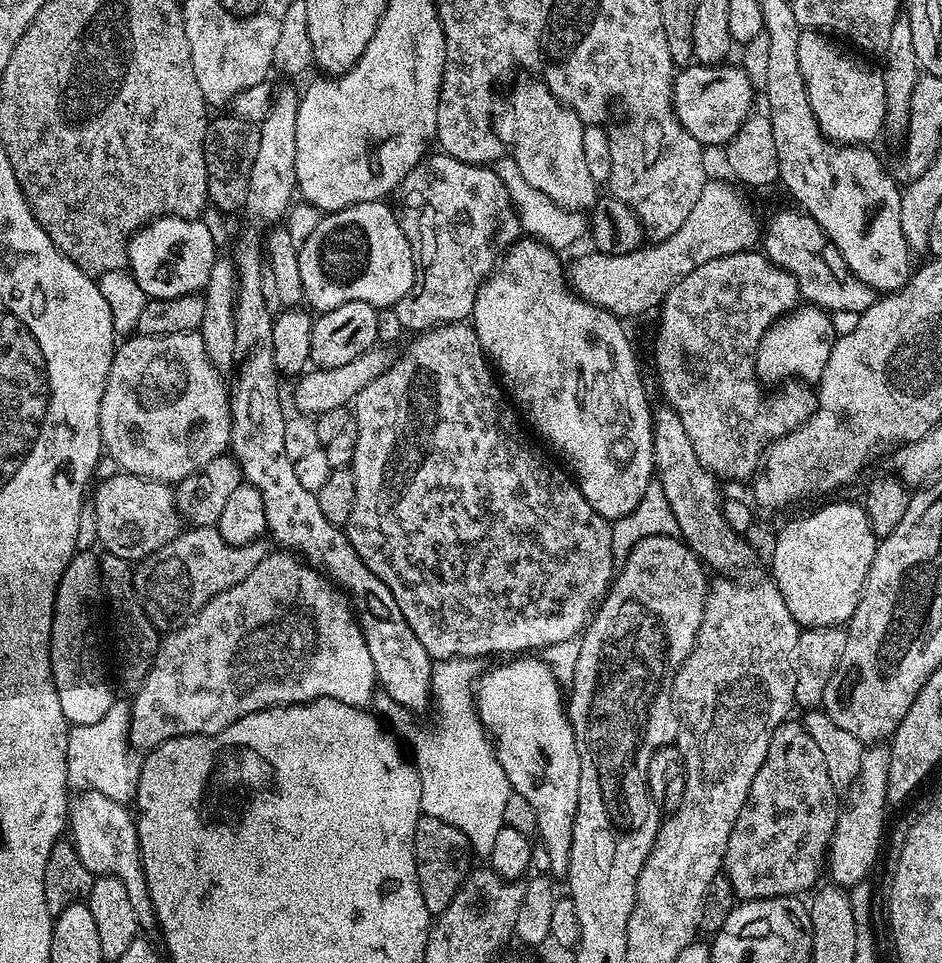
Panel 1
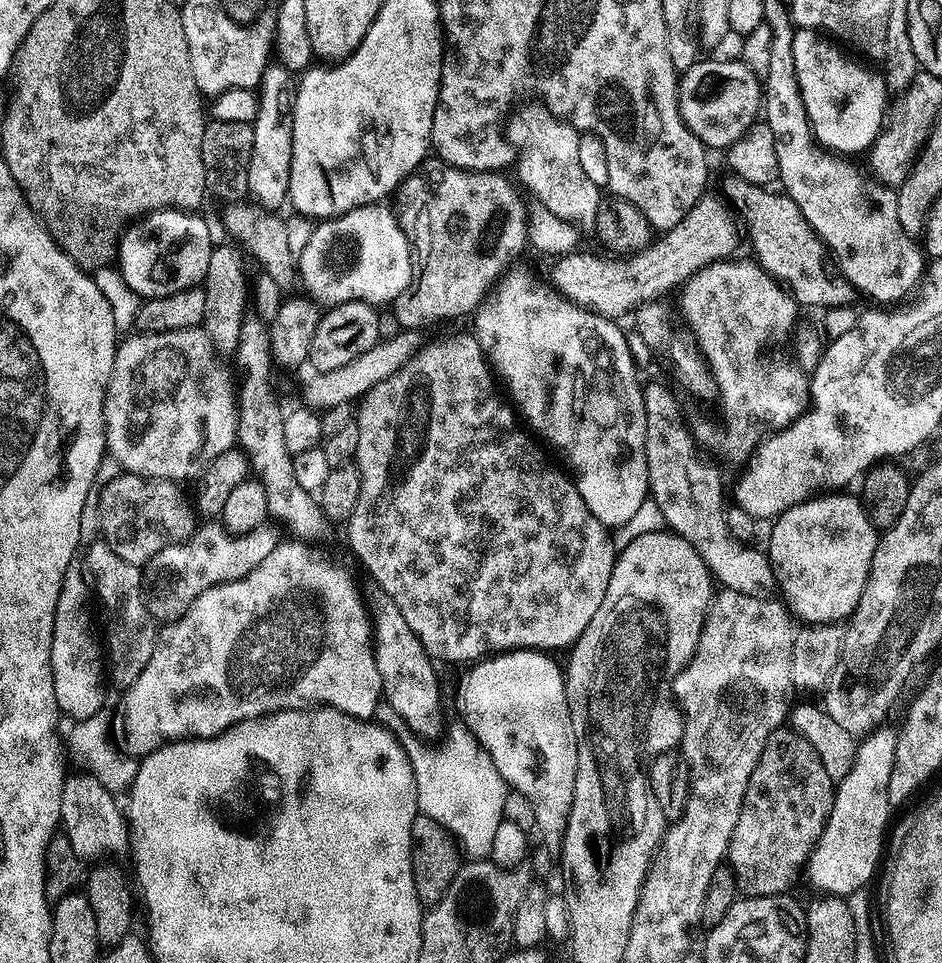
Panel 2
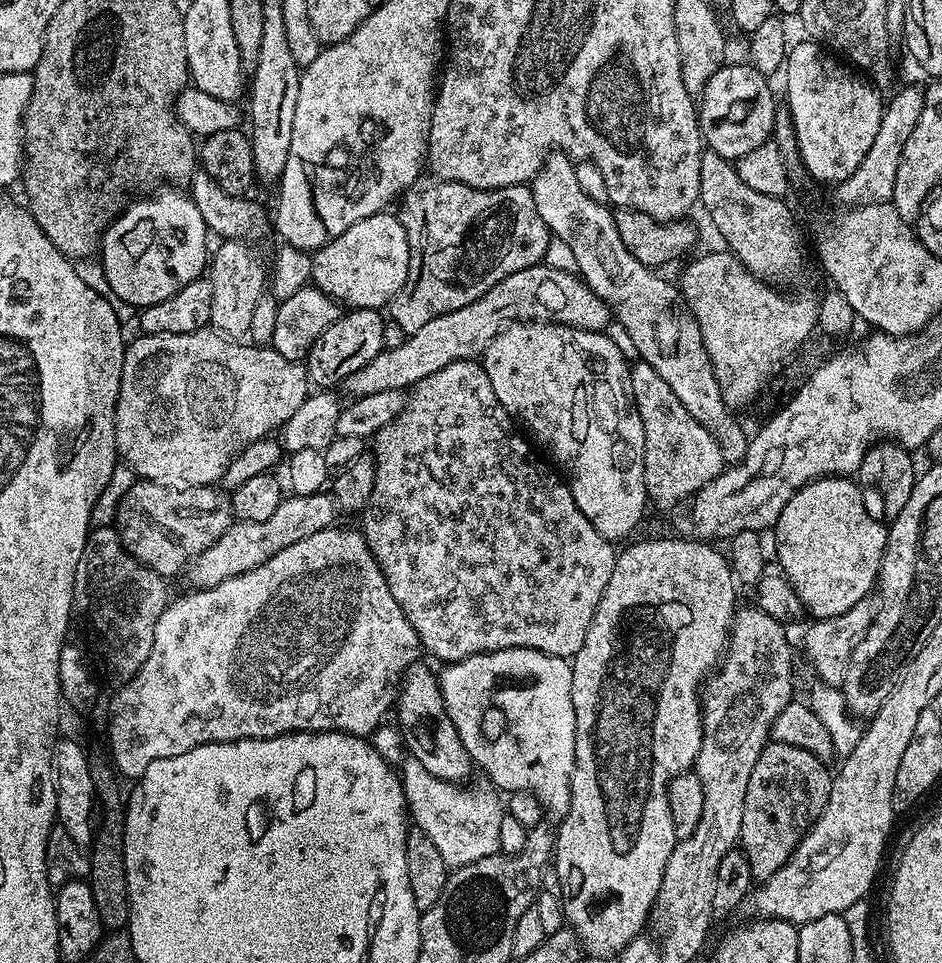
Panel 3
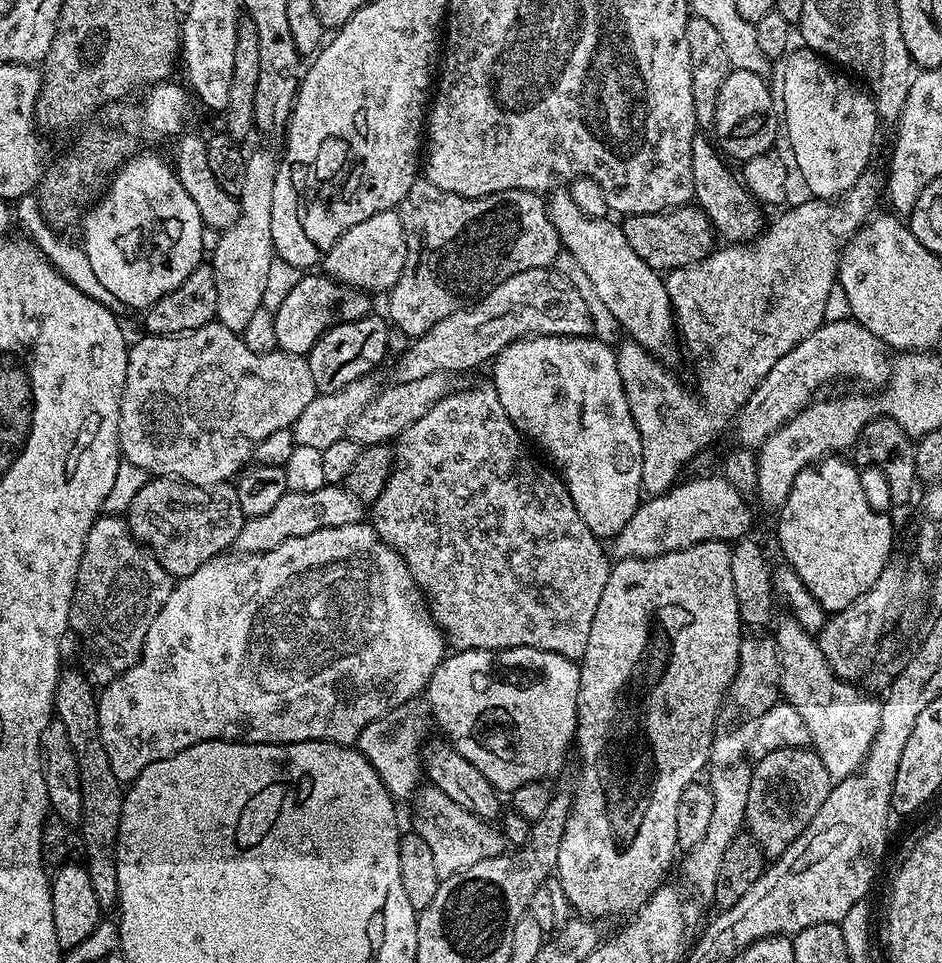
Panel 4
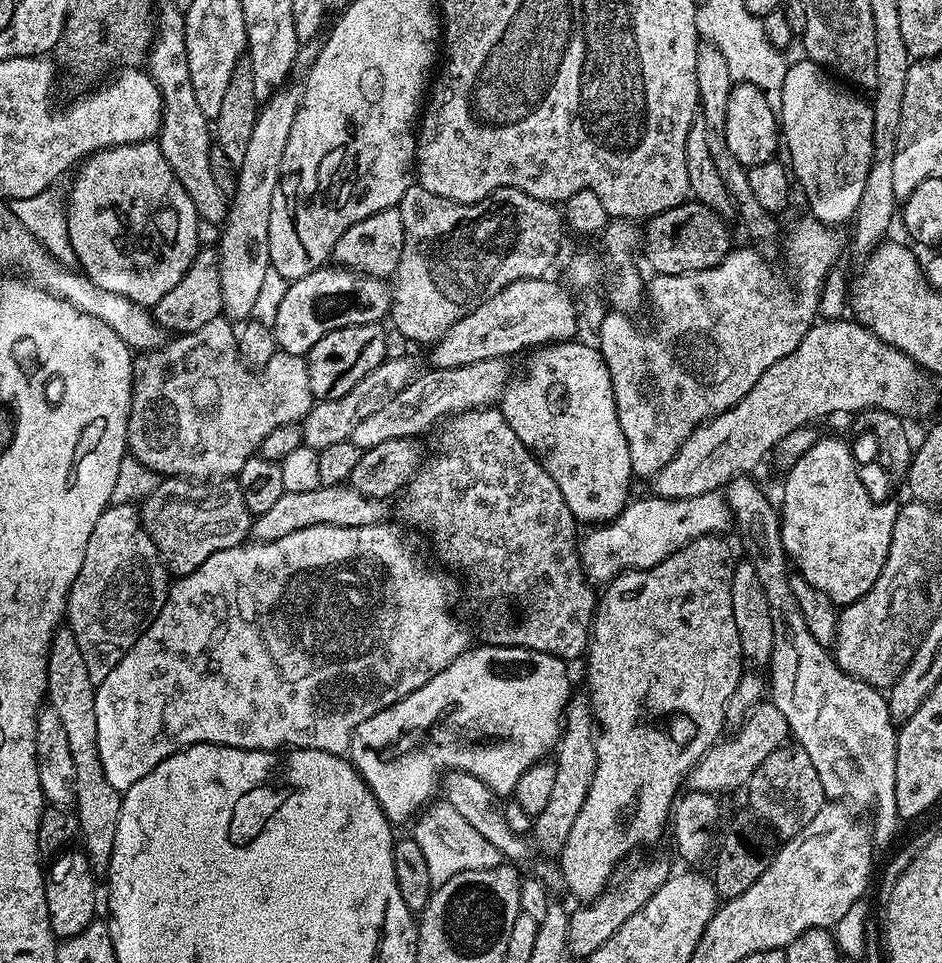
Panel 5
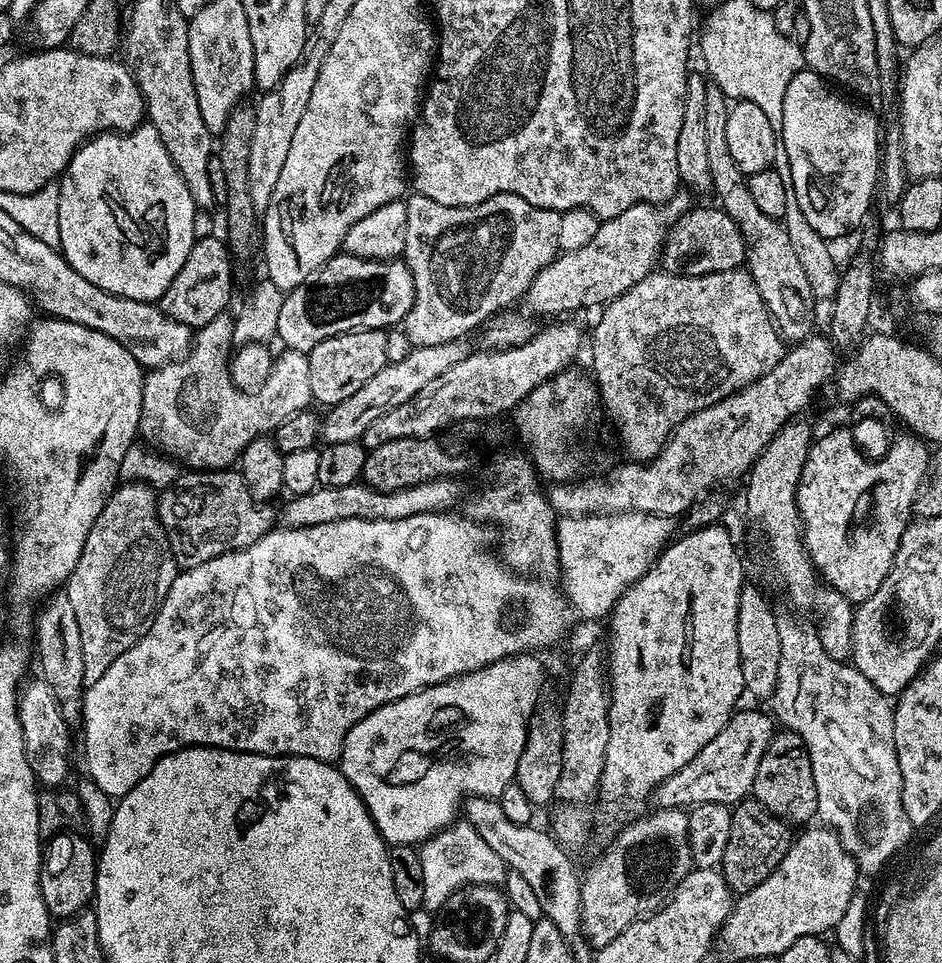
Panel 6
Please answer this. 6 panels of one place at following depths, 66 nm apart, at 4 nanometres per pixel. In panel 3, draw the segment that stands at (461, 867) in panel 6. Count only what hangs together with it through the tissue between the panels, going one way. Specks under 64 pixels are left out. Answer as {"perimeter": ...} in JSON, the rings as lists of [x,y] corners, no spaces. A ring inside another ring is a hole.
{"perimeter":[[[411,758],[405,759],[403,764],[402,783],[411,823],[438,846],[438,854],[442,854],[442,862],[446,862],[449,869],[455,870],[500,852],[498,829],[506,812],[495,791],[483,792],[480,788],[464,788],[468,786],[451,780],[439,780],[426,771],[422,762]]]}

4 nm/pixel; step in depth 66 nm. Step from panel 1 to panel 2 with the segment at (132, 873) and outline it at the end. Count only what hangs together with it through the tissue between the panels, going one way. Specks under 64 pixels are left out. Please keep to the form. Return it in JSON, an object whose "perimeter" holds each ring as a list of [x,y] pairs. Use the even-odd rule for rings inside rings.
{"perimeter":[[[76,770],[76,773],[65,775],[62,786],[62,814],[60,823],[62,834],[70,838],[70,846],[74,846],[78,858],[85,862],[95,861],[107,848],[129,847],[128,822],[125,813],[116,805],[110,789],[97,776],[89,772]]]}

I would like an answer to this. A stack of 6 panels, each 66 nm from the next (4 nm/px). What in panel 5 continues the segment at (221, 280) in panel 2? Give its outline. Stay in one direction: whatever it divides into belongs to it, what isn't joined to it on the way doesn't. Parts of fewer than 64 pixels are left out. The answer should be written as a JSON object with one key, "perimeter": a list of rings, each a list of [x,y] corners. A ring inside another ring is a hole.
{"perimeter":[[[295,82],[279,88],[275,95],[267,97],[258,114],[258,122],[254,122],[254,131],[246,154],[235,169],[236,192],[230,199],[228,218],[222,228],[224,233],[220,236],[220,244],[218,243],[222,270],[223,315],[232,322],[244,322],[251,317],[262,281],[272,267],[270,206],[274,202],[274,190],[280,181],[286,142],[290,142],[290,130],[294,127],[294,118],[303,97],[303,87]]]}

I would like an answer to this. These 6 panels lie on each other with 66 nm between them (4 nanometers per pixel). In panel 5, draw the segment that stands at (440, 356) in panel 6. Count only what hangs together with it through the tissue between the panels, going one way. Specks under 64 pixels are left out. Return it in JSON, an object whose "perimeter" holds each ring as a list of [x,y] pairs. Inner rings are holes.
{"perimeter":[[[408,356],[393,360],[386,358],[377,368],[370,370],[370,374],[366,374],[366,378],[362,378],[362,382],[358,382],[358,386],[354,386],[354,390],[350,390],[350,394],[342,394],[342,398],[333,400],[315,401],[302,421],[303,447],[319,450],[326,446],[334,446],[334,442],[351,440],[354,426],[358,426],[358,422],[362,422],[362,418],[370,418],[370,414],[374,414],[374,410],[386,406],[386,402],[390,402],[394,398],[394,394],[398,394],[404,389],[417,375],[417,372],[418,367],[416,368],[415,362]]]}

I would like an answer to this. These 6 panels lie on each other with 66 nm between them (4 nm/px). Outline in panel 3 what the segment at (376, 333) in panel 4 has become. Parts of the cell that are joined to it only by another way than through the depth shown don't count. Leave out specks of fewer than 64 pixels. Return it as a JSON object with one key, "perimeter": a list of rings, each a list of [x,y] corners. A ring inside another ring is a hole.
{"perimeter":[[[353,308],[345,311],[326,329],[319,338],[314,342],[314,346],[309,350],[306,357],[306,367],[308,369],[308,379],[317,389],[332,390],[337,386],[343,385],[350,378],[350,374],[354,374],[358,370],[362,370],[362,366],[366,366],[366,362],[370,362],[377,354],[384,351],[384,325],[385,317],[380,317],[381,313],[375,308]]]}

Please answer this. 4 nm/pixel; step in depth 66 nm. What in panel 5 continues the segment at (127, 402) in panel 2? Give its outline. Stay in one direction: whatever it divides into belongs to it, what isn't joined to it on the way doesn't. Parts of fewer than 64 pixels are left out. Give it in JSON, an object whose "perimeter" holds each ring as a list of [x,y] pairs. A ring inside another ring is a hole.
{"perimeter":[[[227,319],[211,320],[202,326],[202,330],[185,332],[169,339],[160,348],[152,352],[141,352],[132,362],[132,401],[130,402],[130,414],[128,415],[128,447],[127,451],[142,464],[160,474],[164,478],[191,478],[196,482],[208,482],[213,478],[236,478],[239,477],[242,466],[250,457],[257,455],[260,443],[268,437],[270,430],[277,426],[286,426],[303,421],[306,413],[313,406],[312,391],[310,390],[310,374],[308,373],[308,362],[303,356],[286,354],[277,351],[266,366],[252,371],[240,358],[240,352],[236,348],[238,332]]]}

